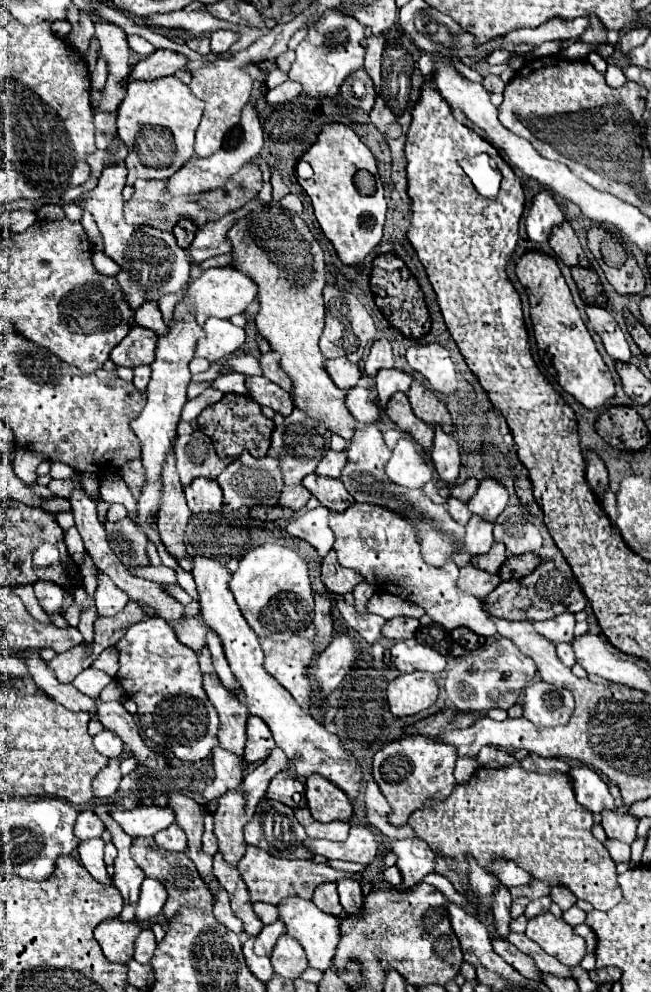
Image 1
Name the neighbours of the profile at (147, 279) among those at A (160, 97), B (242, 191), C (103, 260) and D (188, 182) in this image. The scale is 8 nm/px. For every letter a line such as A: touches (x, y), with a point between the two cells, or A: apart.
A: touches (126, 171)
B: touches (141, 224)
C: touches (114, 261)
D: apart

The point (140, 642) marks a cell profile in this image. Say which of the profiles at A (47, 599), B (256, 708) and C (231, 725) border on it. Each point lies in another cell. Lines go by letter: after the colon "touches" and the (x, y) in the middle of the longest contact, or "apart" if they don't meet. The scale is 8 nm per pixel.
A: apart
B: apart
C: touches (213, 706)

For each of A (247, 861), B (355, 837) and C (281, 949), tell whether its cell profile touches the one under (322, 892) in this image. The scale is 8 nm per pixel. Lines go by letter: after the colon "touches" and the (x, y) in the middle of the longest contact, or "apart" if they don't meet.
A: touches (322, 884)
B: apart
C: apart

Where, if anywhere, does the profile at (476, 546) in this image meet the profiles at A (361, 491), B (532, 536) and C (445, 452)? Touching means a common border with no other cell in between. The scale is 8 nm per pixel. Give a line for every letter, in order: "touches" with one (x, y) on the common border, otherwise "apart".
A: touches (464, 545)
B: touches (492, 532)
C: apart

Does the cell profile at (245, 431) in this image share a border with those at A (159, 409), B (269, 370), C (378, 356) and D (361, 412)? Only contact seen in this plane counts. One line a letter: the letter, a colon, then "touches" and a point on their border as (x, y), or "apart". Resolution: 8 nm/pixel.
A: apart
B: apart
C: apart
D: apart

